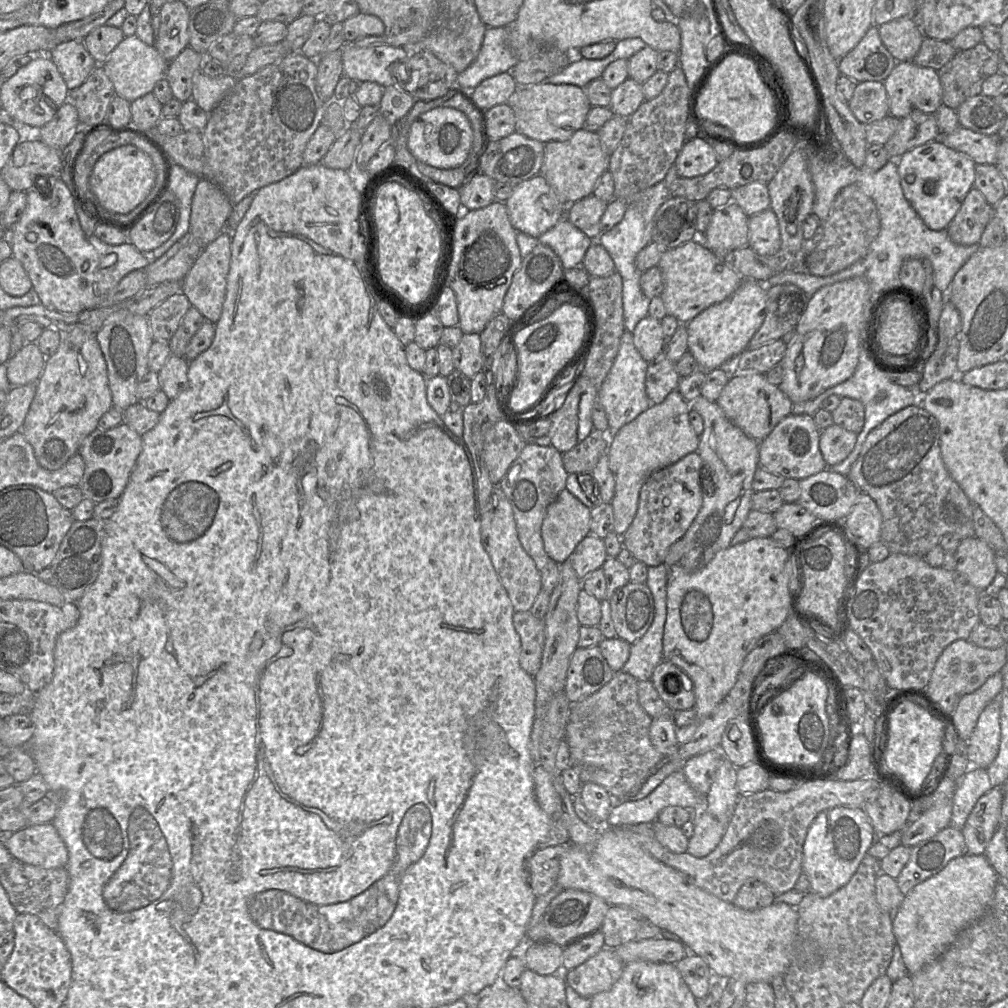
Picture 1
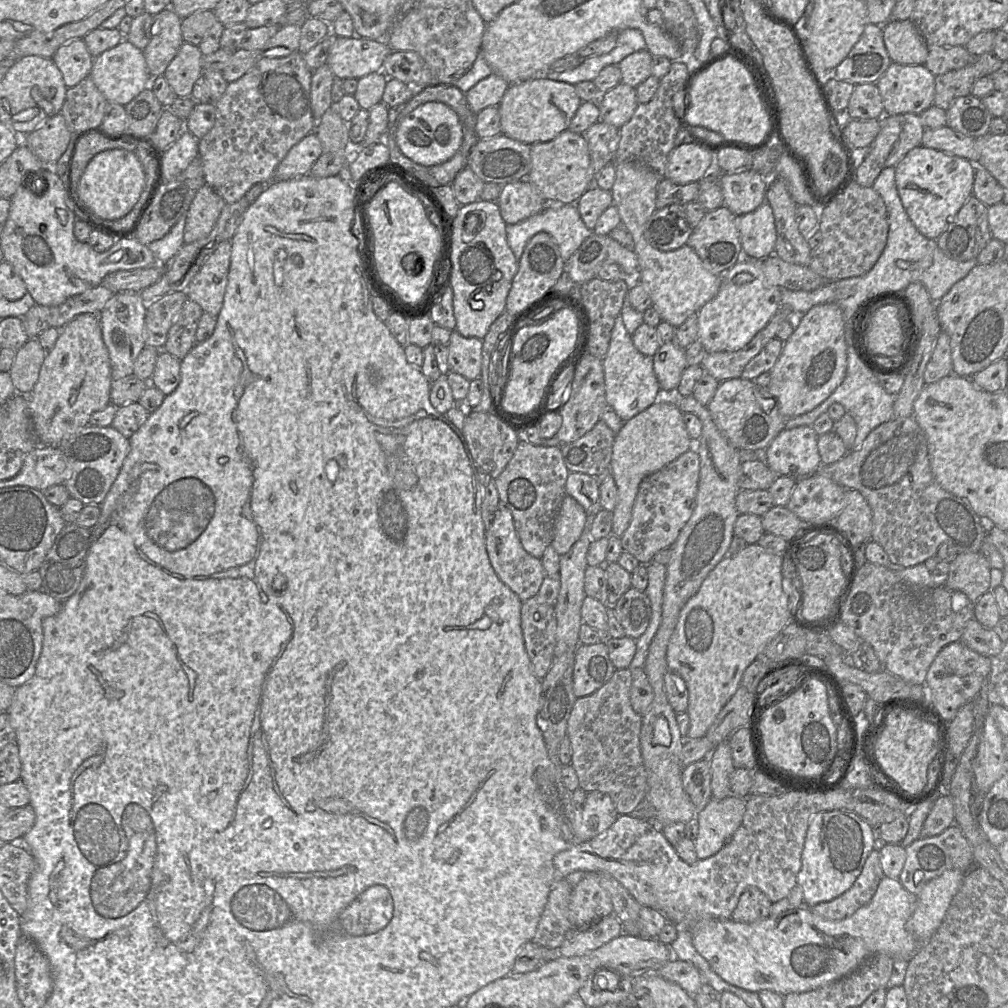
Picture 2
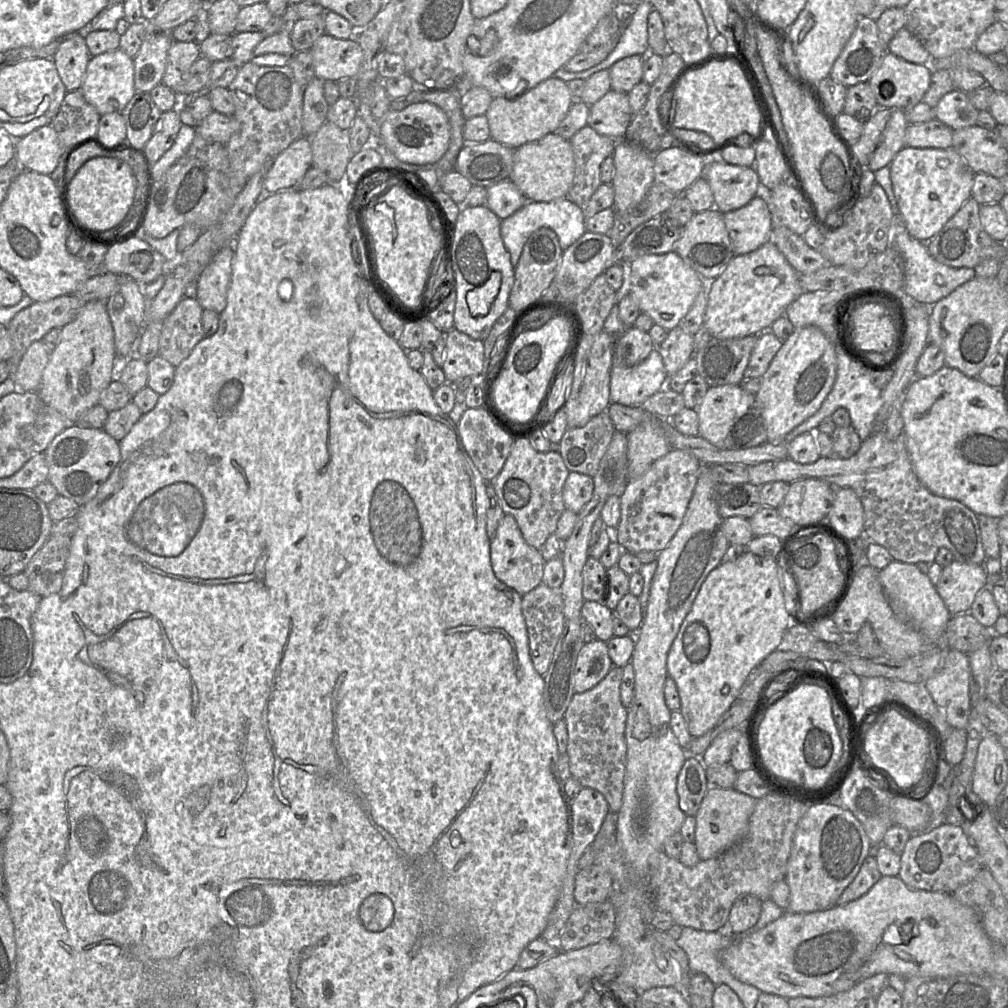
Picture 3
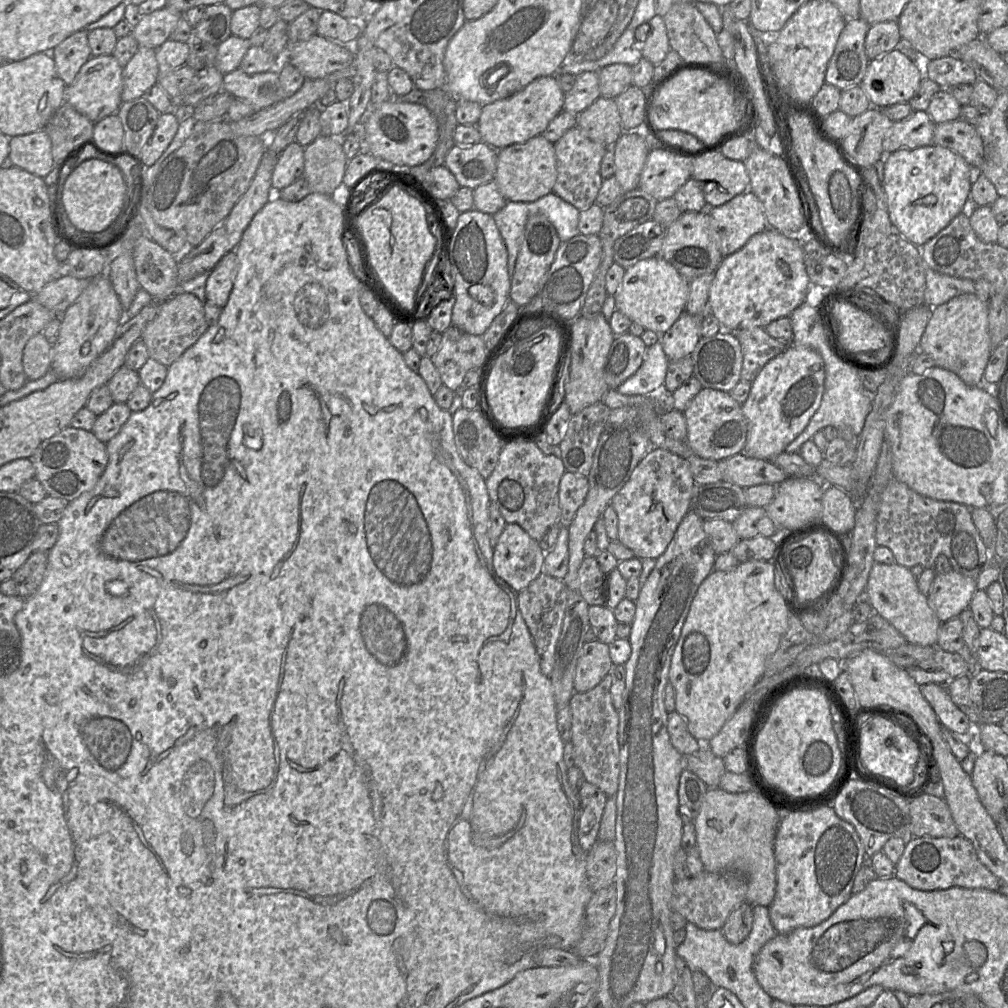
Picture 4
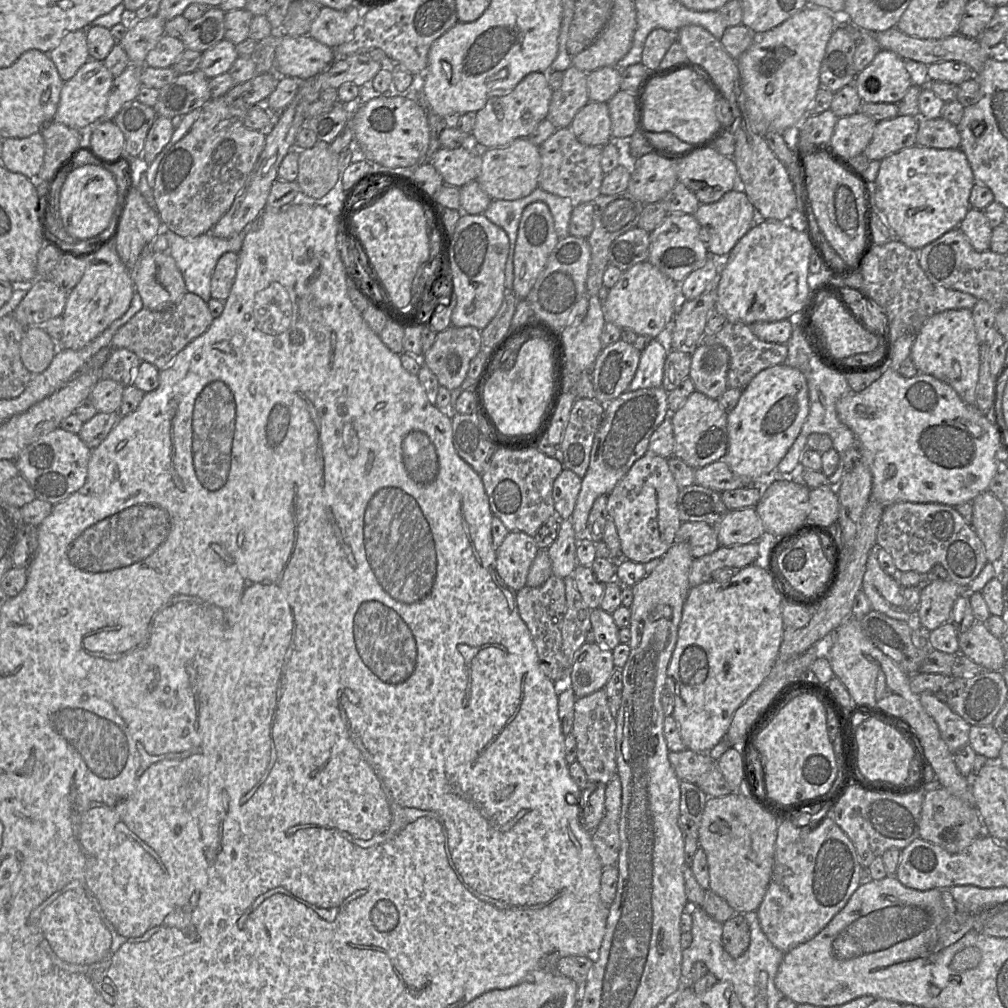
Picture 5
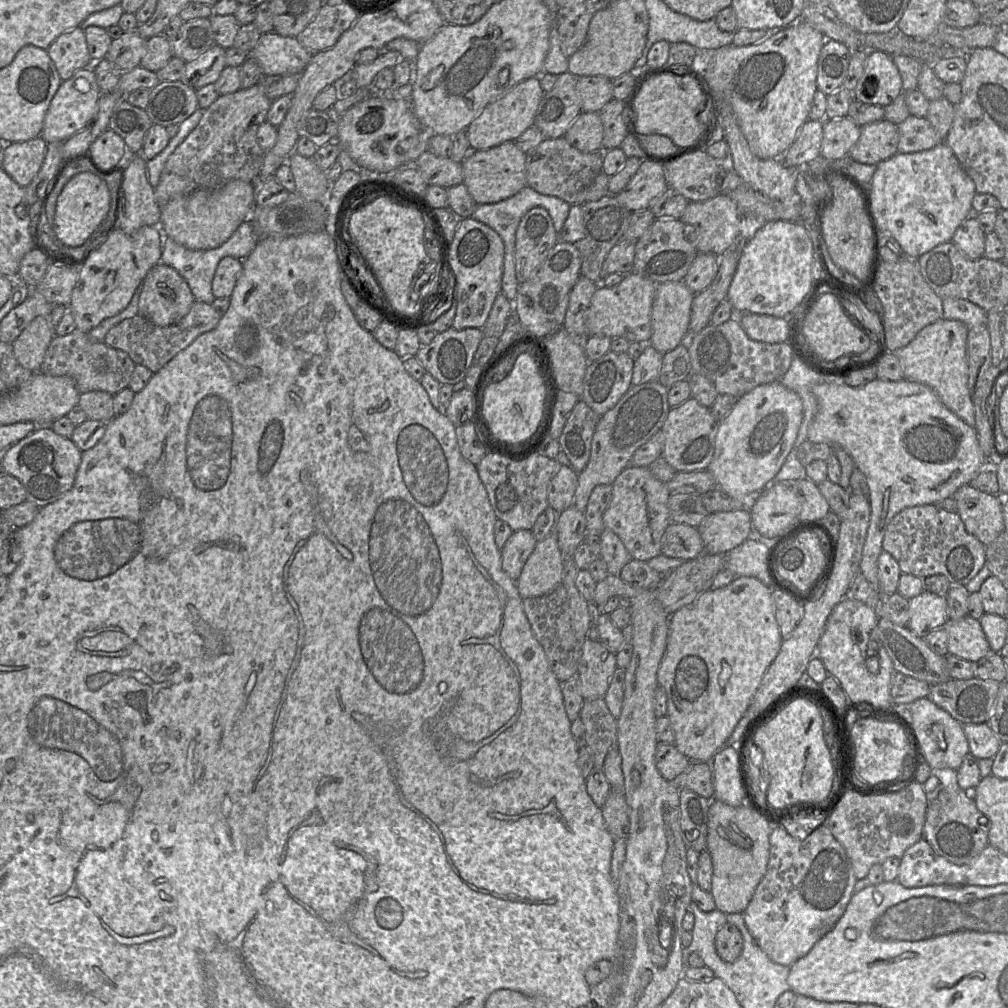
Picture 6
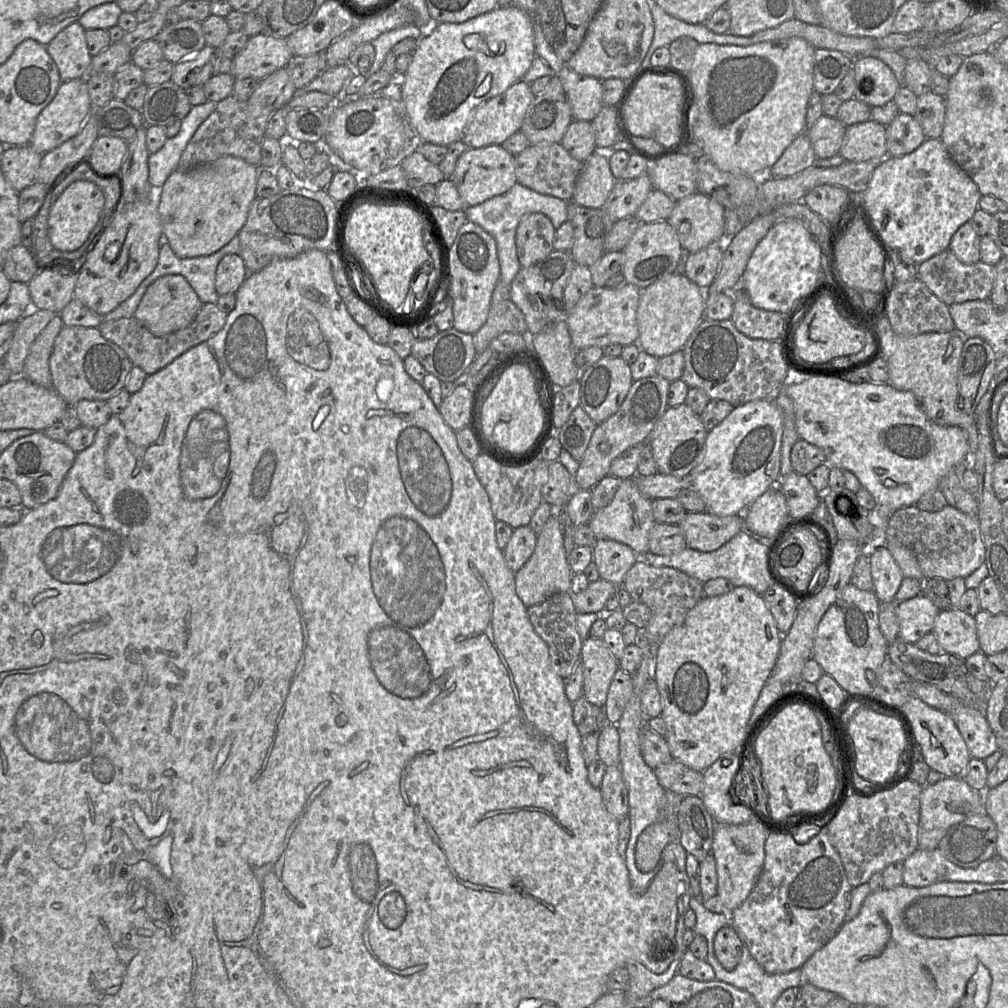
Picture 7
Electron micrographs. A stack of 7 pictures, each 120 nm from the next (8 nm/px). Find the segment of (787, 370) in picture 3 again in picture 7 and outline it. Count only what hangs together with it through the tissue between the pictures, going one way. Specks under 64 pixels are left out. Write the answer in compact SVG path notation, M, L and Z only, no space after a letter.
M753 400L738 406L708 432L701 462L690 473L690 486L704 500L707 512L742 515L748 506L781 477L783 417L775 401Z

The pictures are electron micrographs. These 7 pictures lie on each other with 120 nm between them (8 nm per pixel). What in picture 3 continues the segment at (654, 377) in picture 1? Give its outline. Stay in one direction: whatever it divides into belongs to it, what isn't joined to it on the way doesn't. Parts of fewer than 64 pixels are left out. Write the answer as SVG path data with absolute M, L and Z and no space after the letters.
M676 326L668 331L667 338L657 349L662 357L667 376L671 377L694 356L693 336Z

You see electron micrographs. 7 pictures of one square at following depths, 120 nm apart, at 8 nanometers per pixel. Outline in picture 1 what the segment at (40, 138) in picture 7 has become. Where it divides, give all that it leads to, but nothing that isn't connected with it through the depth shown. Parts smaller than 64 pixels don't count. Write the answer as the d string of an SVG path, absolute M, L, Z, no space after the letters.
M134 34L125 36L100 65L113 84L115 95L132 102L152 92L155 84L166 78L168 63L153 45L144 43Z

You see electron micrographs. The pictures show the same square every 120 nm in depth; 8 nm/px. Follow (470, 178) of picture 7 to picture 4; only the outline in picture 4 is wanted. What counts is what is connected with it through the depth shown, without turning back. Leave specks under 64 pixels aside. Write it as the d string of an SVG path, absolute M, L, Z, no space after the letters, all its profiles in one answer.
M542 135L497 151L497 167L493 181L507 201L534 202L552 192L556 178L554 143L549 142Z

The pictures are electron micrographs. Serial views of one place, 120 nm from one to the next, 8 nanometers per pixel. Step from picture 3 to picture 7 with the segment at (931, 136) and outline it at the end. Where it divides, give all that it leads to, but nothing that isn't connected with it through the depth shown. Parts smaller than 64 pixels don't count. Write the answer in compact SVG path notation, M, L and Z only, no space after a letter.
M871 119L849 125L839 151L846 161L863 162L887 156L886 126Z

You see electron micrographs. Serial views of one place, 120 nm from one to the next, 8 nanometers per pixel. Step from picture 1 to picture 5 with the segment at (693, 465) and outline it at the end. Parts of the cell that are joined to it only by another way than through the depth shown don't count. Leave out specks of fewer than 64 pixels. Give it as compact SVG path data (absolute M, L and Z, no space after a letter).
M648 451L632 465L607 496L608 517L614 521L621 542L621 559L645 564L667 553L682 524L677 506L679 492L668 459Z

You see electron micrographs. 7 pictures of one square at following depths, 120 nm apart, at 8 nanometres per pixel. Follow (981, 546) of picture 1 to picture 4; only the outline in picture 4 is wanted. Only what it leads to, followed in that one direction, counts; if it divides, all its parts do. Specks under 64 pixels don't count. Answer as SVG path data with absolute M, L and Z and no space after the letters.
M951 570L935 576L927 601L939 621L943 623L958 617L968 609L976 590L975 578Z

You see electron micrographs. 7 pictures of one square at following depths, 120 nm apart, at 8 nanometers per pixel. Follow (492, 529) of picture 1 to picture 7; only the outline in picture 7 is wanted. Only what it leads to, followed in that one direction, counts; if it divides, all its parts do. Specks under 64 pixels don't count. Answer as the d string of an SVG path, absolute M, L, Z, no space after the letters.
M520 526L513 530L512 536L503 555L507 566L514 573L518 572L533 554L537 542L537 534L527 526Z

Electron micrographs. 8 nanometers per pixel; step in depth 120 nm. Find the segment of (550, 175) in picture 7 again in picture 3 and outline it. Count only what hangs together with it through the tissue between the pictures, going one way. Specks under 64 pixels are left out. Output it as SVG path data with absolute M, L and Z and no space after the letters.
M586 125L569 141L574 152L575 172L566 198L584 208L602 184L600 166L605 158L613 154L618 140L601 135Z

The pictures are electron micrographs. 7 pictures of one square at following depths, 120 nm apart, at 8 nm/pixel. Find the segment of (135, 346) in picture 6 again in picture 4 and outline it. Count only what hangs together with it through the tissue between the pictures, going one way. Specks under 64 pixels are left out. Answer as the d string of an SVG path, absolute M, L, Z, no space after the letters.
M180 291L159 303L159 310L153 320L144 328L141 340L145 343L150 358L169 367L207 330L204 303L195 295Z

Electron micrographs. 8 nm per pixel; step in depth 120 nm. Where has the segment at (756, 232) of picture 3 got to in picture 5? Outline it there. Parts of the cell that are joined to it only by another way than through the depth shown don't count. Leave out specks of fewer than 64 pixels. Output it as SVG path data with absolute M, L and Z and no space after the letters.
M743 187L725 193L718 201L709 204L700 204L694 217L701 227L709 233L708 252L710 256L726 257L737 242L754 226L765 221L760 217L743 191Z

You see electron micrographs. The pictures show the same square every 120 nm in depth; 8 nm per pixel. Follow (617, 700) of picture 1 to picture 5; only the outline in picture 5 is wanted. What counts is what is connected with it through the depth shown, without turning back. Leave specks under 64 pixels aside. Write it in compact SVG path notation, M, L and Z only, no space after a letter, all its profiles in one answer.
M605 688L576 699L572 733L577 742L577 761L584 769L588 781L607 784L617 776L616 718L611 714Z

